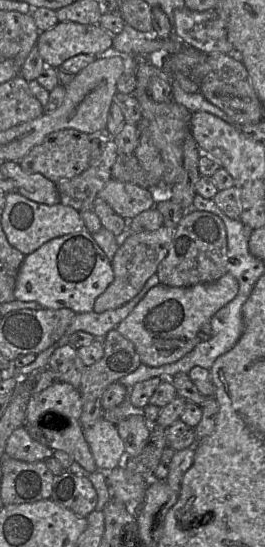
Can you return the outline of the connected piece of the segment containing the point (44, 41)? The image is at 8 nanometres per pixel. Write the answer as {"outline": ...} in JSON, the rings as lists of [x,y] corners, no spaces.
{"outline":[[[59,22],[40,32],[35,48],[46,67],[58,69],[63,62],[76,55],[105,52],[112,47],[114,36],[98,24]]]}

